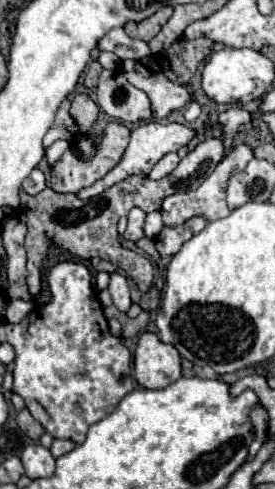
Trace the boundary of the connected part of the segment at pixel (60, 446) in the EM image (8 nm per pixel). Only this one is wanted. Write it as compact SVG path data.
M54 439L52 447L50 447L50 453L52 453L54 457L60 457L60 455L72 451L74 447L76 447L76 445L74 445L72 441L68 441L68 439Z

